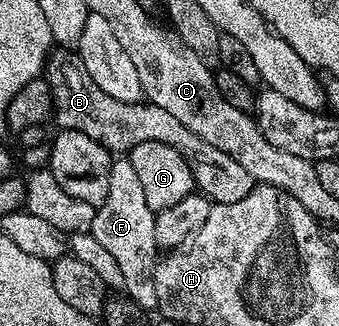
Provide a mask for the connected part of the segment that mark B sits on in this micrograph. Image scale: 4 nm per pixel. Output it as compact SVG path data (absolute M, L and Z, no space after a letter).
M58 46L52 47L51 52L47 55L45 79L53 94L53 106L55 107L53 120L54 123L59 123L60 129L81 130L81 134L89 134L89 138L93 138L93 142L101 142L101 146L105 146L107 151L112 154L130 153L131 148L141 142L165 142L165 146L173 146L173 150L177 150L177 154L181 154L181 158L185 158L195 179L196 189L216 204L239 202L241 198L245 198L245 194L249 194L251 188L255 187L257 181L249 174L249 170L245 170L245 166L233 162L233 158L229 158L229 154L225 154L225 150L217 150L217 146L205 142L205 138L201 138L198 134L193 134L193 130L189 130L189 126L183 125L173 114L161 110L161 106L150 102L117 102L117 98L109 98L109 94L105 94L105 90L101 90L101 86L97 86L97 82L93 82L93 78L89 78L82 62L79 61L78 51Z

